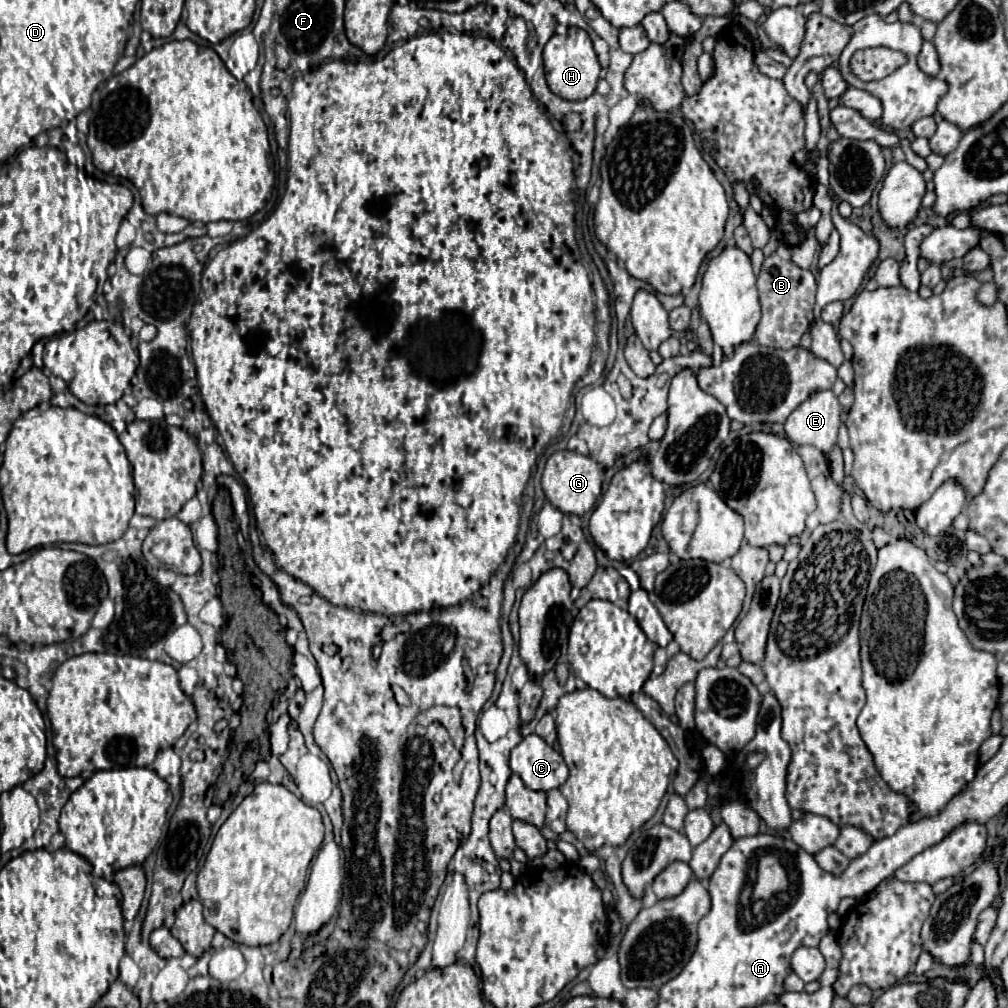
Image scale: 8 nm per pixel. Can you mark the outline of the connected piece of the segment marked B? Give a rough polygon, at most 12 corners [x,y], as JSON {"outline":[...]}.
{"outline":[[781,244],[757,276],[755,340],[789,350],[809,330],[815,278]]}

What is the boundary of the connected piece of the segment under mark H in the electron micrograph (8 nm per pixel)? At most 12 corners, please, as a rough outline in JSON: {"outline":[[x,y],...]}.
{"outline":[[569,28],[543,50],[553,94],[585,100],[601,66],[585,30]]}

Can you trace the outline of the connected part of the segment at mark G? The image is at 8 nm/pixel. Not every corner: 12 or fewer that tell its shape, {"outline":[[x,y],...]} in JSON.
{"outline":[[551,454],[541,478],[547,500],[583,516],[601,494],[591,456]]}

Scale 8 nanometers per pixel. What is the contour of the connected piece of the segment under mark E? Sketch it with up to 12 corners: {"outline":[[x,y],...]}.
{"outline":[[831,390],[809,396],[785,422],[793,444],[831,452],[841,404]]}

